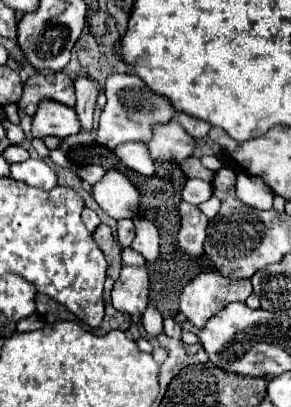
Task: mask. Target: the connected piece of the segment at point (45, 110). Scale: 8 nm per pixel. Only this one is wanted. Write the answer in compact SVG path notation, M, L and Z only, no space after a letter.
M48 99L40 101L38 111L32 119L32 137L42 139L48 135L54 135L58 139L64 139L78 131L80 131L80 121L72 107L66 107Z

